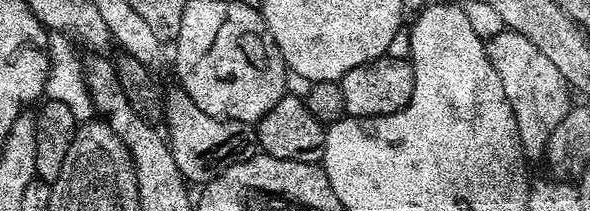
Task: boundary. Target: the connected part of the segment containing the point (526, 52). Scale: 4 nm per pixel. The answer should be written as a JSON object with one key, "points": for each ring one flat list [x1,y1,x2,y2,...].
{"points":[[506,30,495,34,487,41,487,51,491,66,495,66,503,82,503,94,507,94,507,102,511,102,526,157,530,161,540,161,545,154,547,138,551,138,559,122,563,122,563,118,569,113,569,83,565,81,563,74,559,74,559,66,553,65,540,52,539,46,534,46,518,32]]}

